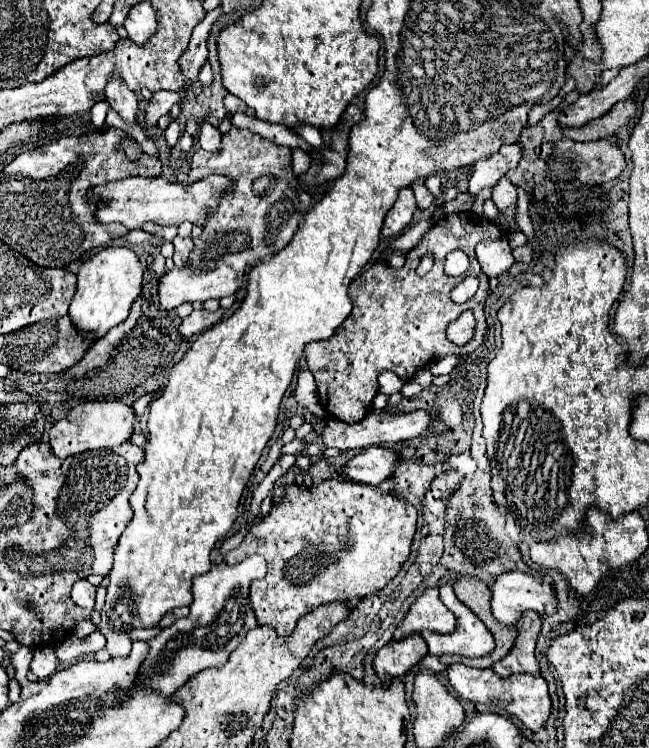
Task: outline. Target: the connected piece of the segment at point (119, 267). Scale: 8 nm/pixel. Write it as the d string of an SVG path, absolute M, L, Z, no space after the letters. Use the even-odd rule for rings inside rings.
M108 246L94 254L80 266L78 272L78 288L70 302L68 316L72 326L80 330L84 338L102 338L110 328L124 322L130 314L134 300L140 296L142 290L142 268L138 256L124 246ZM94 334L94 336L86 336Z

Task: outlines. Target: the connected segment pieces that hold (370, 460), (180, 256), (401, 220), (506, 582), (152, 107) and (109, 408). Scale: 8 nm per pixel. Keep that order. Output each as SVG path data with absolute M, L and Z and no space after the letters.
M372 446L346 462L342 478L356 484L376 486L386 478L390 478L396 464L398 464L398 454L394 450Z
M176 236L172 240L172 244L174 244L174 256L172 258L174 258L176 266L184 266L184 262L188 262L188 254L192 250L192 236L188 236L188 238Z
M402 188L398 192L398 200L394 202L394 206L386 214L386 220L382 226L382 236L384 238L398 236L412 222L416 208L418 206L416 206L416 198L414 198L412 188Z
M518 570L504 572L494 580L494 584L490 586L490 592L492 592L492 598L490 598L492 614L500 624L506 624L506 626L516 624L516 620L520 618L524 610L534 610L540 616L548 616L556 612L556 596L554 596L550 576L532 576L532 574L518 572Z
M154 92L148 106L146 106L146 114L144 114L144 124L146 126L156 126L160 116L166 116L170 112L170 108L180 100L180 92Z
M118 400L114 402L84 402L68 412L68 416L56 422L50 428L50 446L52 452L64 460L68 456L86 452L86 450L100 450L100 448L114 448L126 442L132 436L134 426L134 410Z

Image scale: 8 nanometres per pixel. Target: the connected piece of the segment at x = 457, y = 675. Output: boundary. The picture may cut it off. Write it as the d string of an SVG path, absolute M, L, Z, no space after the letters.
M452 664L452 666L448 666L446 672L448 672L448 680L450 680L452 688L462 698L484 704L484 706L500 706L506 712L510 712L512 716L516 716L532 732L542 728L550 716L548 686L540 674L514 674L514 676L502 678L492 668L478 670L478 668L468 668L464 664Z

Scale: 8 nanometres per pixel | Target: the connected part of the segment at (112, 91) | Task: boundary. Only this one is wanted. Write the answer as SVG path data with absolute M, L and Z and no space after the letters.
M112 76L104 88L108 104L126 120L126 122L136 122L136 112L138 112L138 96L124 84L122 78Z

